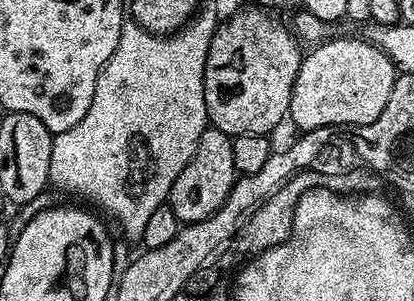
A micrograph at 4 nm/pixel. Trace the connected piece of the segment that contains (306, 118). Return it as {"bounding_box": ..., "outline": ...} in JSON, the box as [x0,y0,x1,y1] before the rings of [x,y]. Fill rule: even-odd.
{"bounding_box":[289,35,396,131],"outline":[[[338,35],[321,44],[315,44],[303,56],[302,66],[296,75],[289,120],[294,120],[298,131],[329,125],[357,127],[372,123],[384,111],[388,95],[392,95],[395,76],[396,68],[390,58],[361,36]]]}

